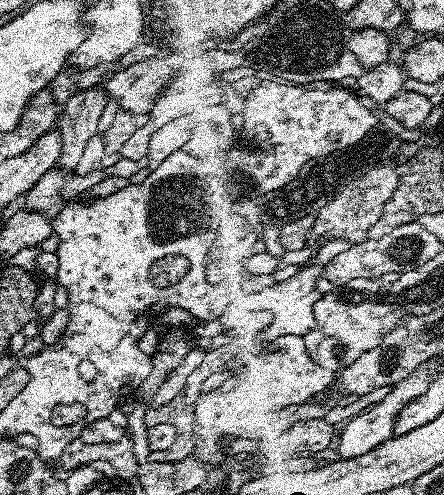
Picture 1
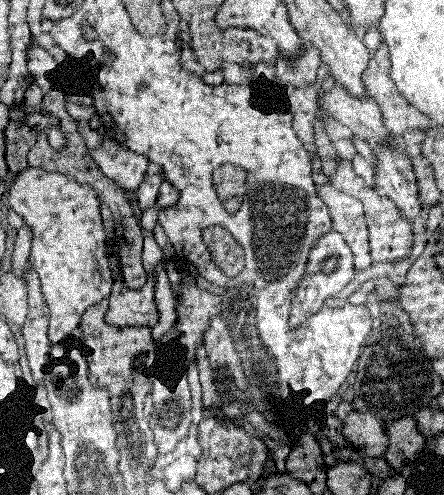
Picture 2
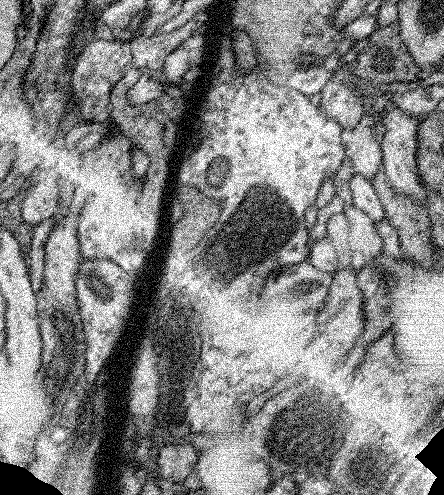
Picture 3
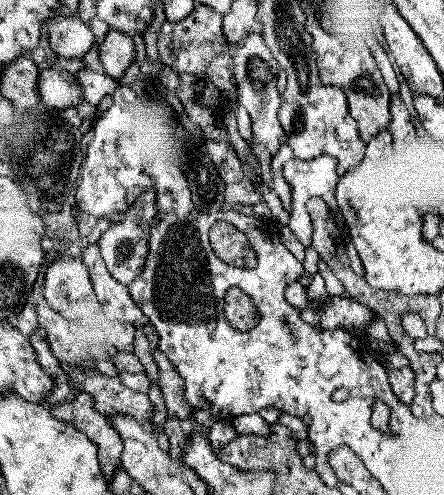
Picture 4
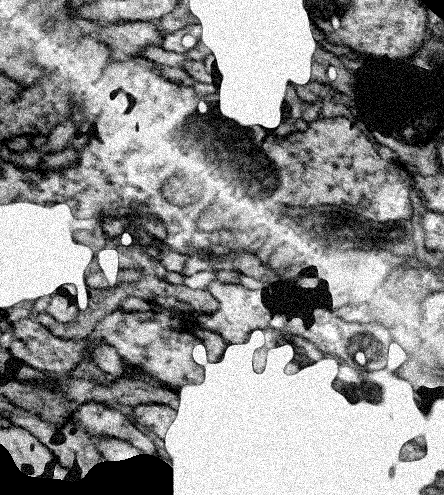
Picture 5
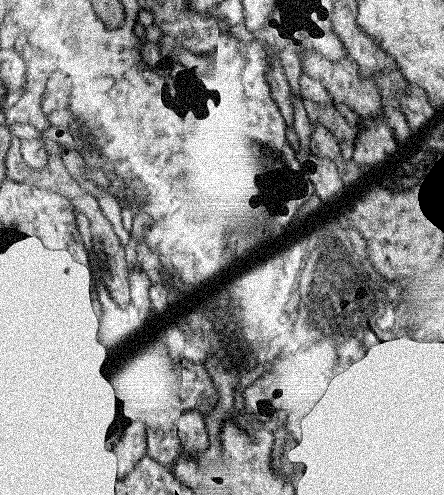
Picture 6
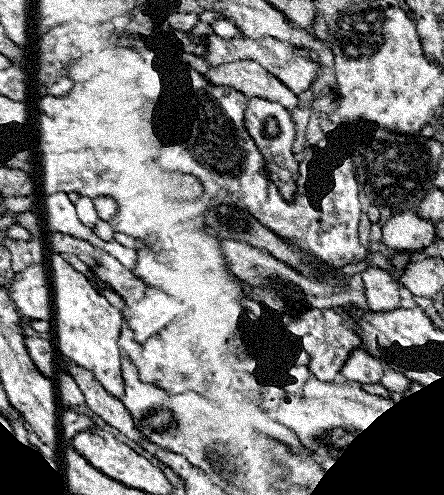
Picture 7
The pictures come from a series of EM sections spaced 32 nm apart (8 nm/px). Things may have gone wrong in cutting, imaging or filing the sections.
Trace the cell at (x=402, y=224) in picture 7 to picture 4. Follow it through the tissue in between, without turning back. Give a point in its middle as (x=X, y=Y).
(x=57, y=88)

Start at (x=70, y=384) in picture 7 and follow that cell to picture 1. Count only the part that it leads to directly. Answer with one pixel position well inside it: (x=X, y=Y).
(x=312, y=434)

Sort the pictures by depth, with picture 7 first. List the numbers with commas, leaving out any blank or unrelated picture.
7, 2, 4, 6, 1, 5, 3

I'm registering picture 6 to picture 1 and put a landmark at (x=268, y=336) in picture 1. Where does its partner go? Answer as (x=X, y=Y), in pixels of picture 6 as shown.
(x=103, y=296)

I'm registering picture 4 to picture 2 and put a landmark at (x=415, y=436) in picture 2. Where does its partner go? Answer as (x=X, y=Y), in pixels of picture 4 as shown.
(x=13, y=95)

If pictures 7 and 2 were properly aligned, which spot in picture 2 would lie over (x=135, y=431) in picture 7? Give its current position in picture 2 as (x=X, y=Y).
(x=42, y=384)

